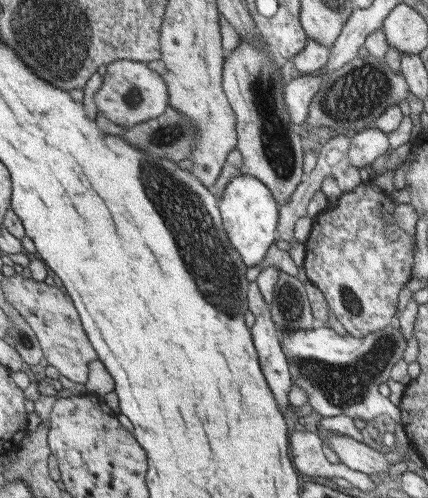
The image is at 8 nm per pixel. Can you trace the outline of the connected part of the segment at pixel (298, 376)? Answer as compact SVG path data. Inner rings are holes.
M316 324L313 328L309 330L299 329L295 330L295 332L291 332L291 334L285 334L285 332L279 332L279 339L280 339L280 349L286 358L287 366L288 366L288 373L290 374L290 382L295 384L303 389L306 393L307 402L311 405L312 409L317 412L318 415L321 417L331 417L331 416L338 416L339 414L343 414L344 416L349 416L351 419L362 419L363 421L371 421L377 416L387 416L393 421L399 422L400 421L400 414L401 408L398 406L396 407L395 404L391 403L388 398L385 396L381 396L379 394L379 383L382 381L379 378L380 372L384 369L384 366L387 360L391 357L392 352L401 352L403 348L406 347L406 340L403 337L403 333L401 333L400 329L396 325L387 325L387 327L383 327L379 330L375 330L375 332L371 332L361 338L359 337L352 337L351 335L347 335L346 332L334 332L329 326L322 326Z

